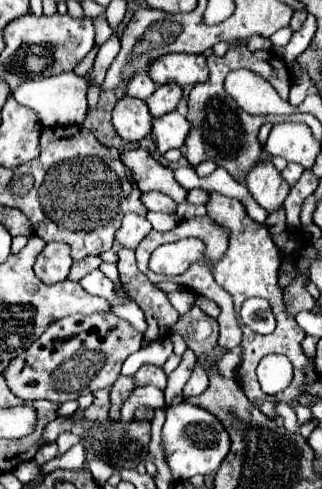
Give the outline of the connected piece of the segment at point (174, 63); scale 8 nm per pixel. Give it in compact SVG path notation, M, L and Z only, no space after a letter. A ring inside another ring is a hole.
M164 55L152 63L148 75L156 85L176 83L184 87L204 83L208 79L208 65L204 55Z

